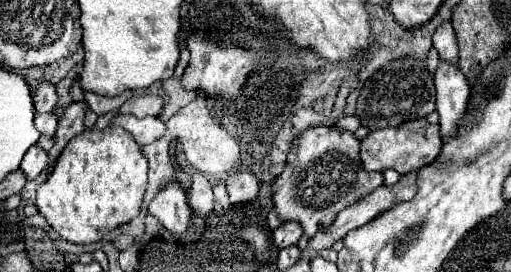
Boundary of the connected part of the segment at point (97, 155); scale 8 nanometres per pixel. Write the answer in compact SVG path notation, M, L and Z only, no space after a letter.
M109 125L105 131L85 129L67 143L47 181L37 187L35 205L59 237L73 243L93 243L139 215L145 185L147 159L123 127Z

